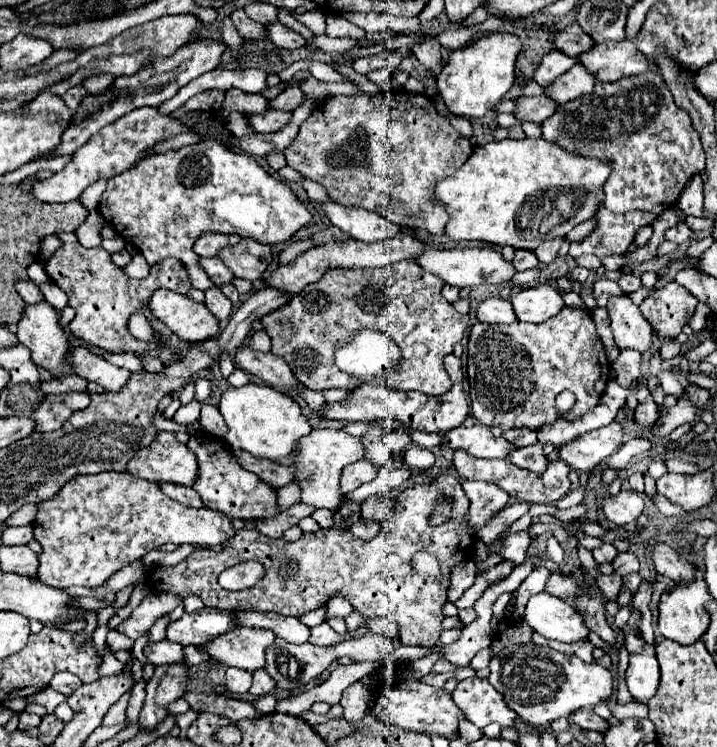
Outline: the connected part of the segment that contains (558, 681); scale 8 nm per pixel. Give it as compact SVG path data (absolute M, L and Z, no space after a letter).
M535 643L505 647L491 659L489 669L489 683L503 695L507 707L533 727L545 727L579 707L605 703L613 693L613 675L599 663L585 663L579 657L569 657Z

